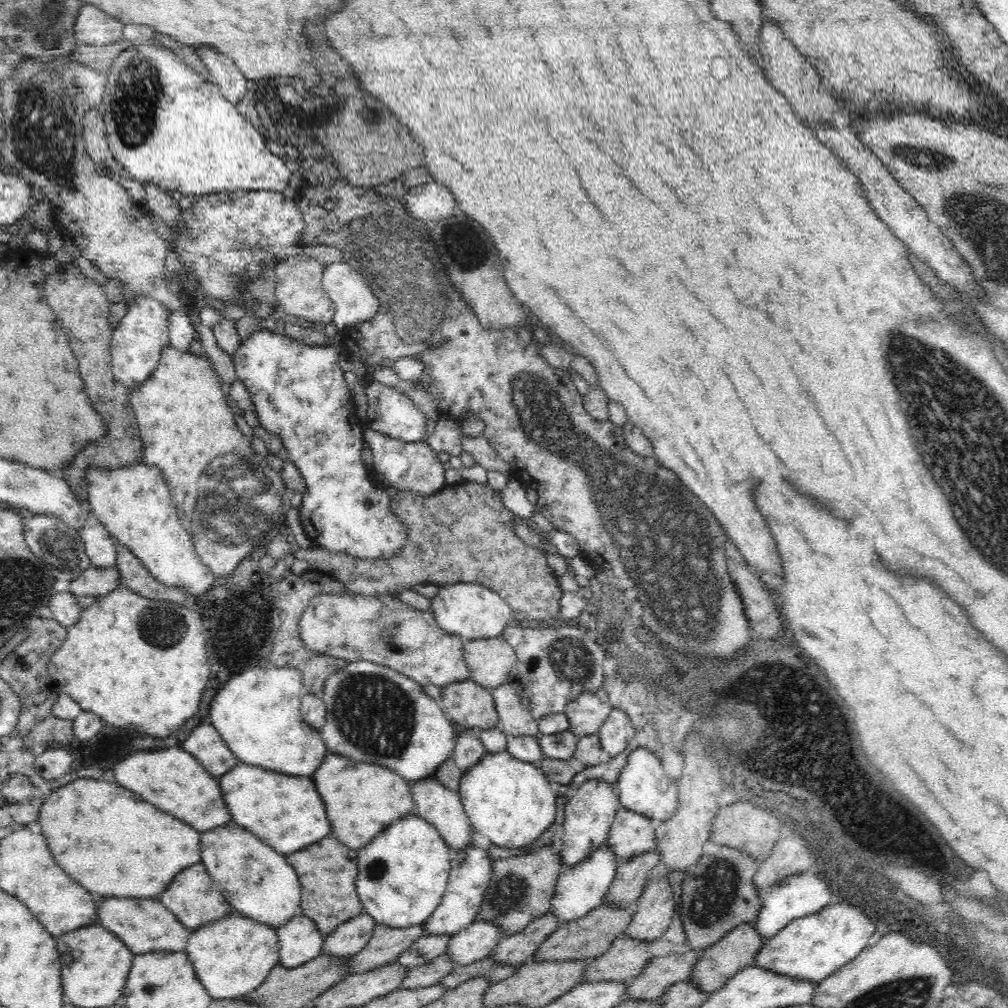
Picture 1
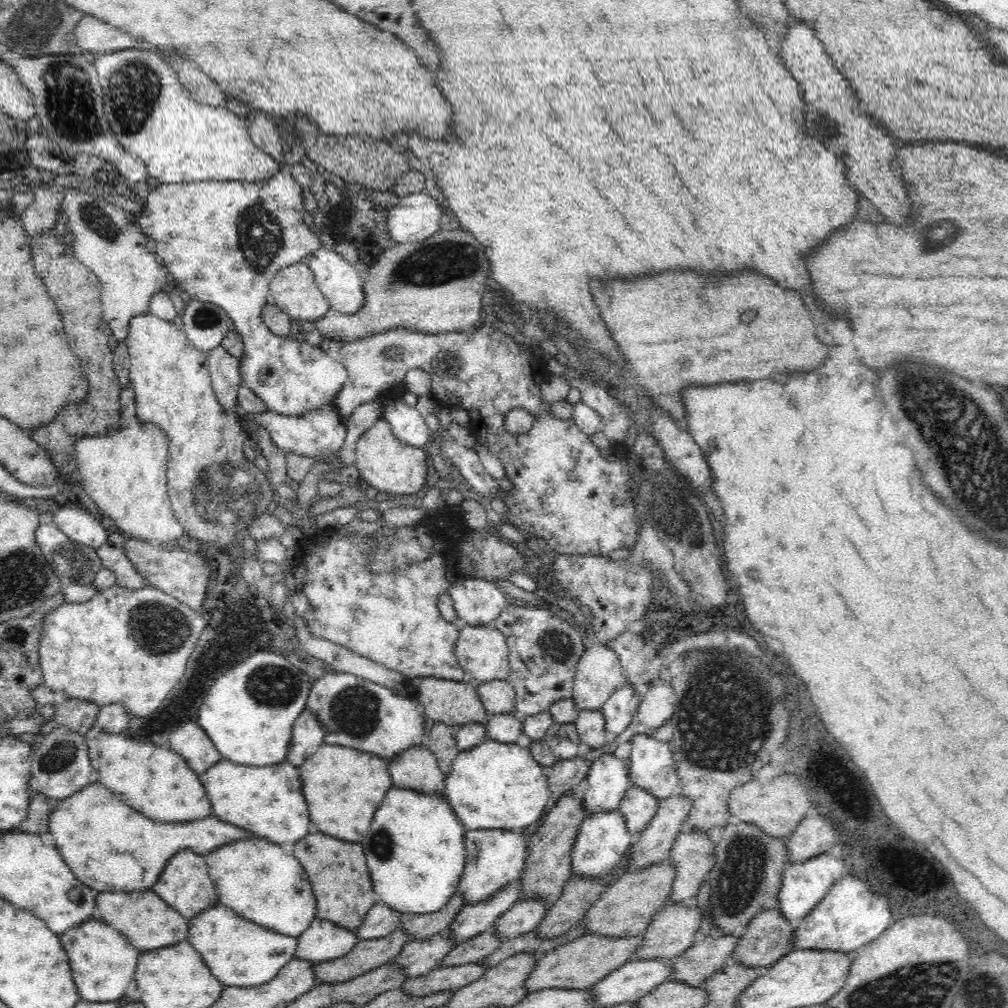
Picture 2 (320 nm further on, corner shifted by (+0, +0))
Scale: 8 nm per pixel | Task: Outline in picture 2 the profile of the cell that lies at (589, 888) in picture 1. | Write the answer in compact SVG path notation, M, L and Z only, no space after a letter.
M620 809L586 814L571 853L573 874L591 879L608 878L622 856L626 856L635 838L628 833L626 819Z

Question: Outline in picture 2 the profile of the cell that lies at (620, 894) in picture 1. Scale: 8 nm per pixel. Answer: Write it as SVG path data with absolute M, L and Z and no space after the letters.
M680 790L669 797L659 800L657 813L648 823L648 826L638 835L630 848L627 870L647 867L652 863L662 863L669 859L674 842L679 835L682 825L687 820L692 808L692 801L686 795L680 794Z

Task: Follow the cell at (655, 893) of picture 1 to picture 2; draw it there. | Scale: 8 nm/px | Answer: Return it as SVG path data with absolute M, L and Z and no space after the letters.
M696 829L679 832L669 860L676 867L676 878L668 902L684 903L697 896L702 882L714 866L716 845L707 833Z

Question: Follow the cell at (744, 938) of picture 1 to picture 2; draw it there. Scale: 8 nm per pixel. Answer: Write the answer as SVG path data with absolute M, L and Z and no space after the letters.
M780 909L760 911L747 924L744 934L739 938L731 957L731 963L738 962L763 971L794 949L794 938L796 938L796 928L786 921Z

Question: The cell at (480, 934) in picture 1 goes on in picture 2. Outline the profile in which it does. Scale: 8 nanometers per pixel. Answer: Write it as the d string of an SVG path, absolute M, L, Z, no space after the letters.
M540 897L518 899L516 904L494 922L492 930L498 933L500 940L511 939L530 931L536 931L538 924L544 920L550 904Z

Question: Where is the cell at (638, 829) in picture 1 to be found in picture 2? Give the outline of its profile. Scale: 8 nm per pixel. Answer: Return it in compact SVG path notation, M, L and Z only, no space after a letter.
M630 784L618 809L622 811L628 833L638 836L657 813L659 800L654 794Z

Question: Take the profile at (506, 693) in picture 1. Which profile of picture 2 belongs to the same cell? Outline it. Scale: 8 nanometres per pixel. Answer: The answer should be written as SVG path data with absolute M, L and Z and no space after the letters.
M507 680L483 682L476 687L488 714L516 714L516 693Z

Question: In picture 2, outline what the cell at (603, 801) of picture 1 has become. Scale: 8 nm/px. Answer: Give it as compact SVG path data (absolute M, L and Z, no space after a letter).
M614 753L599 756L589 768L589 788L583 796L585 814L618 809L630 782L628 760L618 759Z

